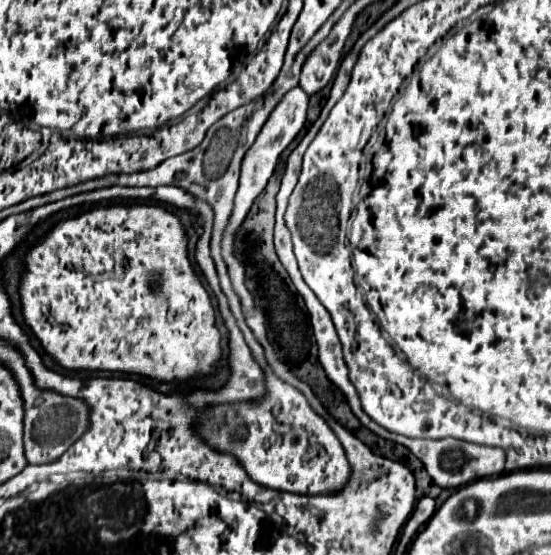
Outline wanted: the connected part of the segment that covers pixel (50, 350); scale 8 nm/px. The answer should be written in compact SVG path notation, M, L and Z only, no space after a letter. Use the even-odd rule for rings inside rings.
M135 204L135 206L101 206L95 210L89 210L77 218L59 222L35 248L31 248L25 254L25 274L23 282L19 286L21 302L23 302L23 318L35 332L35 336L41 340L47 354L51 354L63 368L69 370L109 370L109 372L139 372L159 382L169 382L173 378L189 378L189 376L209 376L215 370L215 364L221 356L219 346L219 330L215 328L215 312L211 306L211 298L203 284L199 282L191 260L187 258L187 238L181 228L179 218L161 208L161 206L149 206L149 204ZM41 306L49 308L51 318L55 324L49 322L49 318L43 316Z

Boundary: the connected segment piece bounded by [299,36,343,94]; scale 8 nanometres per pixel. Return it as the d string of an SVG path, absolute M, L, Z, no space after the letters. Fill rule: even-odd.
M329 36L315 46L315 50L307 56L305 66L301 70L301 80L299 86L307 92L307 94L315 94L319 92L323 86L329 84L339 58L341 58L341 48L343 44L329 40Z

